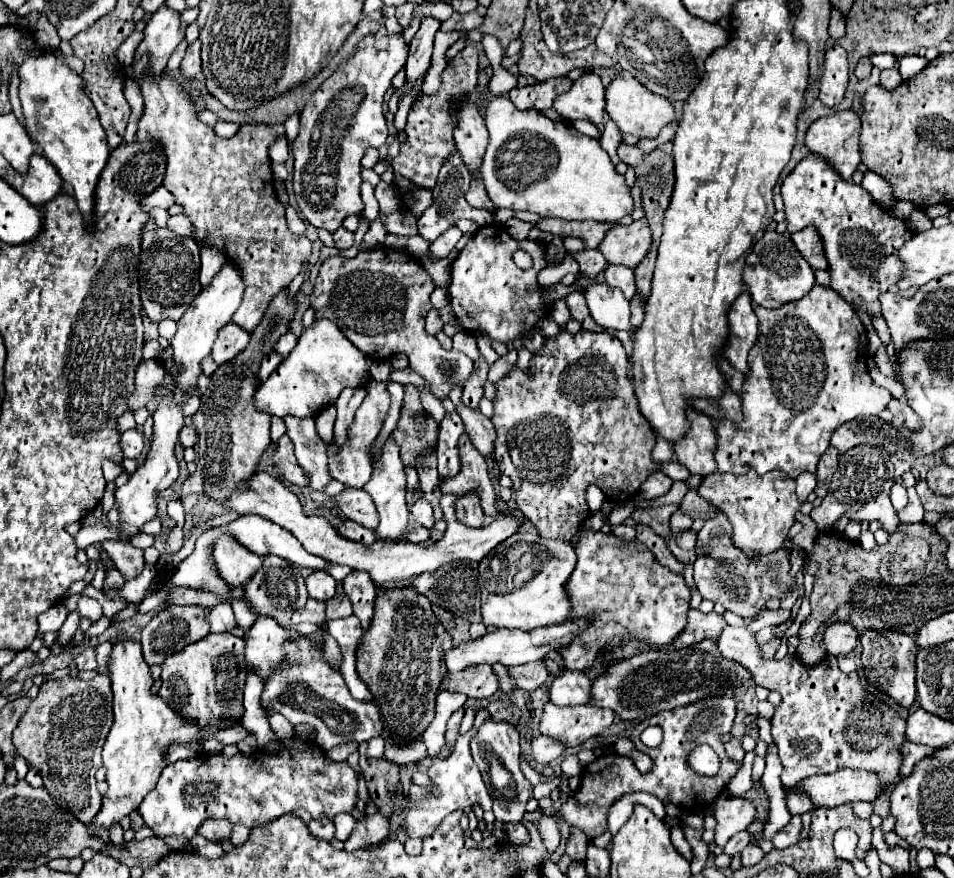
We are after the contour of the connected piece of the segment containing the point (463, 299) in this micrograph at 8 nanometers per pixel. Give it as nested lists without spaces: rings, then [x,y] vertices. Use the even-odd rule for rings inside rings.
[[[501,223],[479,227],[451,265],[449,297],[459,325],[471,333],[487,333],[493,341],[505,345],[533,331],[549,315],[549,307],[543,301],[545,287],[537,281],[537,273],[549,265],[545,253],[547,247],[541,241],[515,241]],[[515,249],[525,249],[533,257],[531,269],[523,271],[513,263],[511,255]]]

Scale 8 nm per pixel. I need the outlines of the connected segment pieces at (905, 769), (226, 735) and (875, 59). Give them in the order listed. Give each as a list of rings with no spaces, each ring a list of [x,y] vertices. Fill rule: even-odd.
[[[905,743],[901,751],[903,751],[901,777],[907,777],[907,775],[911,775],[915,763],[919,763],[925,757],[933,757],[937,749],[933,749],[933,747],[919,747],[919,745],[913,745],[913,743]]]
[[[235,727],[235,729],[227,729],[227,731],[219,731],[215,733],[215,739],[223,745],[229,745],[229,743],[239,743],[239,739],[243,739],[245,735],[245,729],[243,727]]]
[[[888,53],[873,55],[871,62],[874,66],[878,67],[881,71],[893,68],[896,65],[896,58]]]

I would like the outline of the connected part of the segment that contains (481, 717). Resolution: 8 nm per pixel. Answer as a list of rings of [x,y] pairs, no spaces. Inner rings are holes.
[[[477,707],[475,709],[475,721],[473,721],[473,727],[459,735],[457,737],[457,743],[455,743],[455,749],[453,753],[447,757],[447,759],[437,759],[431,767],[429,767],[429,777],[431,781],[437,785],[437,789],[431,789],[431,799],[425,801],[425,803],[411,803],[409,797],[405,797],[405,803],[403,803],[403,809],[407,811],[409,809],[409,817],[405,817],[405,821],[401,823],[409,837],[425,837],[425,835],[431,835],[439,823],[445,819],[445,815],[449,815],[451,811],[465,811],[469,809],[473,803],[481,803],[481,809],[483,811],[491,811],[493,806],[493,798],[489,795],[483,779],[481,779],[481,773],[479,769],[475,767],[475,761],[471,759],[471,751],[469,751],[469,741],[471,741],[471,735],[475,731],[479,731],[479,727],[489,719],[489,711],[483,709],[483,707]]]

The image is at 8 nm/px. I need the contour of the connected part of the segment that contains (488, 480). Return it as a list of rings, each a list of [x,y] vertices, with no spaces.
[[[461,435],[459,439],[459,455],[461,455],[461,473],[453,479],[441,481],[441,493],[459,495],[459,493],[467,493],[469,487],[473,487],[479,491],[483,511],[489,517],[501,515],[497,507],[499,499],[493,487],[493,475],[489,473],[489,465],[483,459],[483,455],[475,451],[475,447],[469,443],[469,437],[465,435]]]

